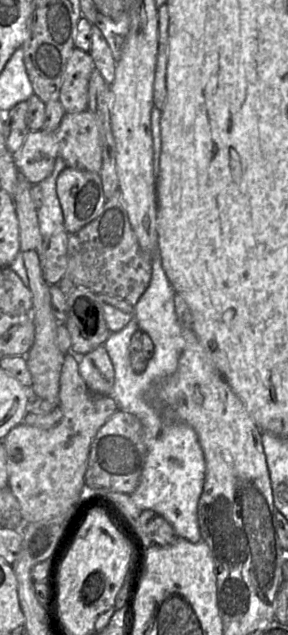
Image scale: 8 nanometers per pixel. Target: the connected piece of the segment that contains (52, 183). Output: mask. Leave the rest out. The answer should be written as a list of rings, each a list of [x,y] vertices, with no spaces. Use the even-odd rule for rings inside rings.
[[[58,157],[51,174],[38,184],[42,191],[43,203],[37,210],[37,218],[43,238],[51,236],[58,227],[63,227],[63,212],[57,196],[56,180],[65,168],[64,159]]]

